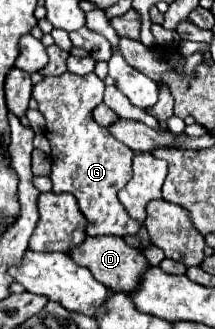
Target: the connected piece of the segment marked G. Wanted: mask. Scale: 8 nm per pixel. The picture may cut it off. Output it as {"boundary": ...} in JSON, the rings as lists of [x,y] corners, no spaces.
{"boundary":[[[63,72],[61,76],[45,76],[39,84],[33,86],[33,98],[39,104],[39,112],[47,120],[47,140],[51,144],[51,174],[53,192],[71,192],[85,218],[89,220],[87,234],[113,234],[125,236],[135,234],[141,224],[135,222],[123,204],[117,198],[117,192],[131,180],[131,160],[133,150],[117,142],[107,127],[97,126],[91,110],[101,104],[105,84],[93,72],[85,76],[77,76],[71,72]]]}

